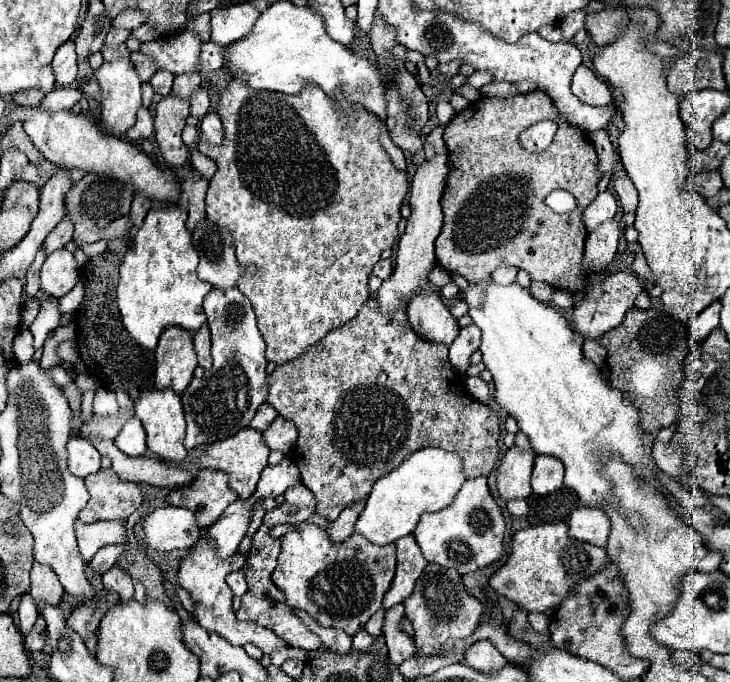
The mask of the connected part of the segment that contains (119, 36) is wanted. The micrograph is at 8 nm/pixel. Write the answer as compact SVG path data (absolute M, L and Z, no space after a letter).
M112 28L106 36L106 44L108 46L116 46L116 44L122 44L126 42L126 38L130 36L130 30L122 30L122 28Z

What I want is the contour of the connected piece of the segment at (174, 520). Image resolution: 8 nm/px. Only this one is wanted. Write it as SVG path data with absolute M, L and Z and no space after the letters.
M166 506L144 516L144 542L160 552L192 548L200 538L194 512Z

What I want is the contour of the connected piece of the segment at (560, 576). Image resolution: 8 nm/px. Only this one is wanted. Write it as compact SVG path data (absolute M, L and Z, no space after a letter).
M538 524L518 530L512 538L512 552L506 564L494 572L490 586L500 596L512 600L518 608L530 612L548 612L562 602L562 596L578 582L586 580L606 564L604 548L578 542L568 536L568 524Z

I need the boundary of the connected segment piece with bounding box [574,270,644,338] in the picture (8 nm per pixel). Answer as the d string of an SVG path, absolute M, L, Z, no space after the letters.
M622 270L622 272L606 276L602 280L602 290L604 290L604 294L602 294L600 302L592 302L588 296L584 296L582 302L574 308L574 330L584 338L600 338L604 332L622 324L626 312L634 308L638 294L644 292L644 284L632 272Z

